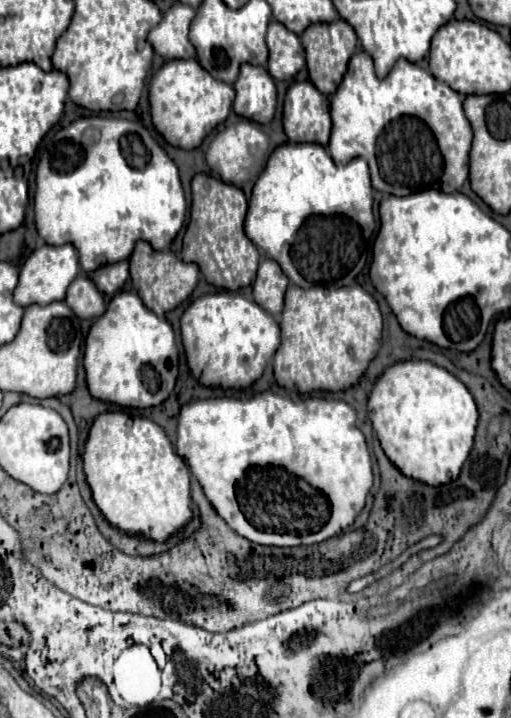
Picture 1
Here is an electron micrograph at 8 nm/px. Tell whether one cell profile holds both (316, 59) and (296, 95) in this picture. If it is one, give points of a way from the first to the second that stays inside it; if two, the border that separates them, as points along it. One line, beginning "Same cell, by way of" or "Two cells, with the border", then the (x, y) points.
Two cells, with the border (309, 79), (315, 85), (315, 88), (317, 88), (317, 90), (321, 92), (321, 94), (325, 94), (325, 96), (330, 97)

